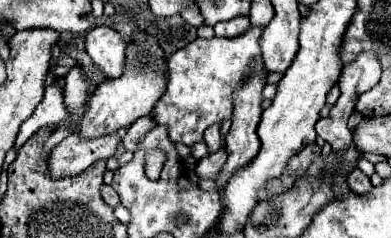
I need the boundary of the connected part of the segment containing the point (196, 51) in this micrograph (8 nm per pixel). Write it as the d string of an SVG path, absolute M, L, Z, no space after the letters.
M250 26L242 36L236 38L196 38L186 48L174 52L168 58L168 88L156 102L152 116L158 124L168 126L168 136L174 144L182 142L192 146L202 142L204 130L214 122L232 120L234 100L232 94L244 84L254 72L262 72L258 38L264 28Z

